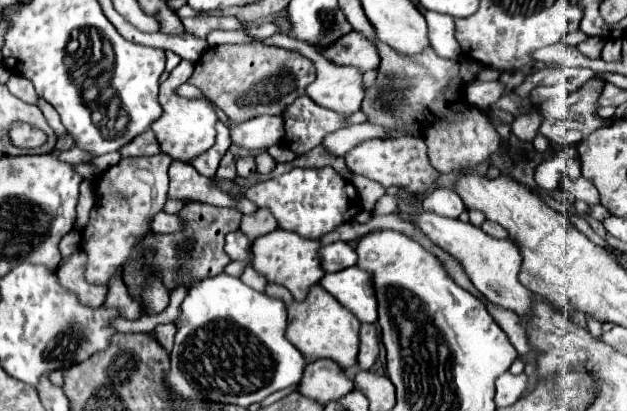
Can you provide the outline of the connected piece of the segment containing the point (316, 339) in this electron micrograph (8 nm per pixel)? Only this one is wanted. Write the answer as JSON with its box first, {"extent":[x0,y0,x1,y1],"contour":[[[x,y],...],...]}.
{"extent":[265,283,359,369],"contour":[[[269,283],[265,289],[267,295],[281,299],[287,305],[289,313],[289,325],[287,325],[287,339],[303,353],[307,363],[317,361],[321,357],[335,359],[343,369],[351,369],[357,365],[357,351],[359,351],[359,319],[339,305],[337,299],[333,299],[321,285],[315,285],[305,301],[295,301],[293,295],[283,289],[281,285]]]}

